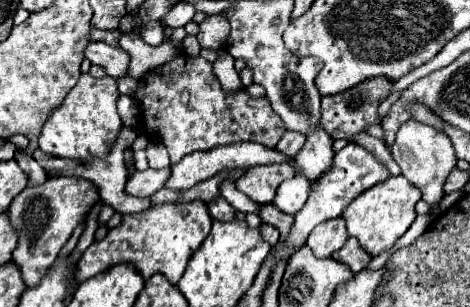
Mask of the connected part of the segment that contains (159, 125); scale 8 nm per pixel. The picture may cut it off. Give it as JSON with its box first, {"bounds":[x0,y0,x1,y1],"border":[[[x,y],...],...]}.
{"bounds":[134,52,286,164],"border":[[[184,52],[146,72],[138,82],[134,100],[142,112],[140,128],[148,138],[158,138],[168,148],[172,164],[196,150],[210,150],[240,140],[274,148],[286,130],[282,118],[272,112],[266,98],[252,98],[246,90],[224,96],[212,64],[202,56],[188,56]]]}

